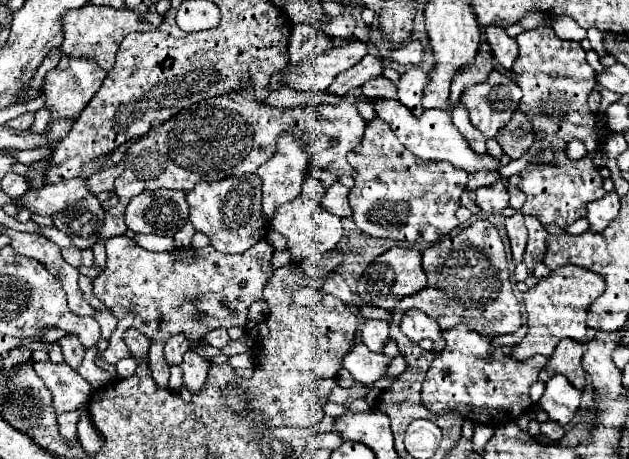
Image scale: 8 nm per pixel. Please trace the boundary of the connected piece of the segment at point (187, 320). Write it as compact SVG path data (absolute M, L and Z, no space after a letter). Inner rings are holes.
M126 235L110 237L106 241L106 257L108 257L106 269L100 273L100 277L94 279L94 295L116 315L118 327L108 341L108 349L100 357L110 365L116 365L124 357L130 357L130 351L124 347L122 341L122 333L128 327L140 329L150 337L150 341L168 341L176 333L186 333L186 337L194 341L216 327L224 327L224 329L238 325L242 327L246 323L250 303L262 299L262 289L272 275L272 267L270 267L272 253L274 247L266 237L256 245L252 245L248 251L244 251L242 255L224 255L218 253L214 247L204 247L204 249L182 247L166 253L152 253L138 247ZM198 313L202 313L202 319L196 319Z

